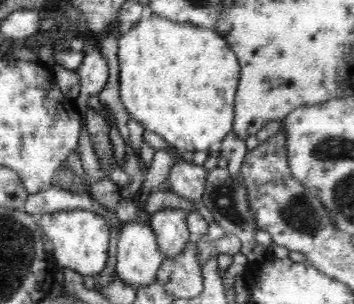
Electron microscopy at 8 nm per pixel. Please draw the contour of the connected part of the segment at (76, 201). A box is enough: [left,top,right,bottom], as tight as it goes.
[24,186,124,233]

